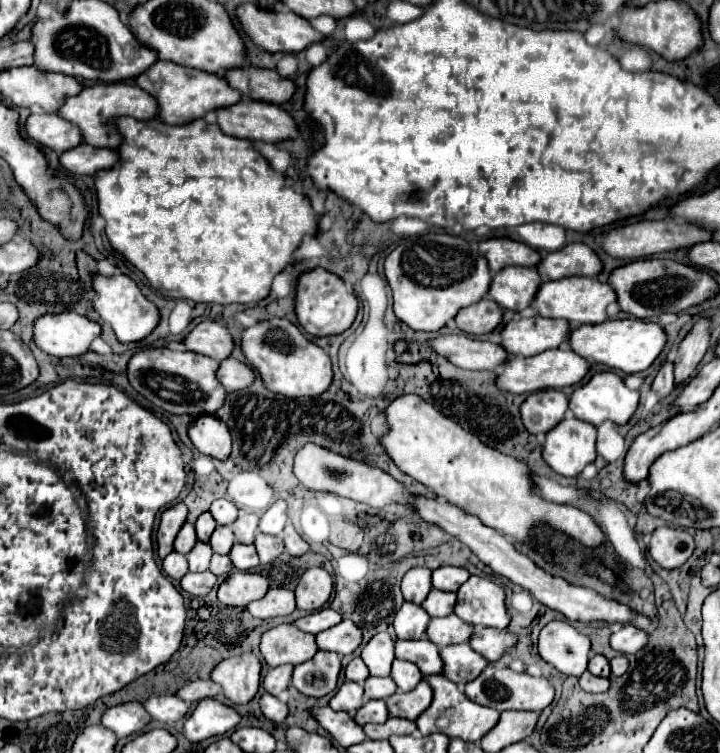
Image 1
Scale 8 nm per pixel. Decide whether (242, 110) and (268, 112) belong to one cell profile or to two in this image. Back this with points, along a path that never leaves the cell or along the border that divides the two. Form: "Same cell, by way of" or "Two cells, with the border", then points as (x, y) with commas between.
Same cell, by way of (255, 111)

